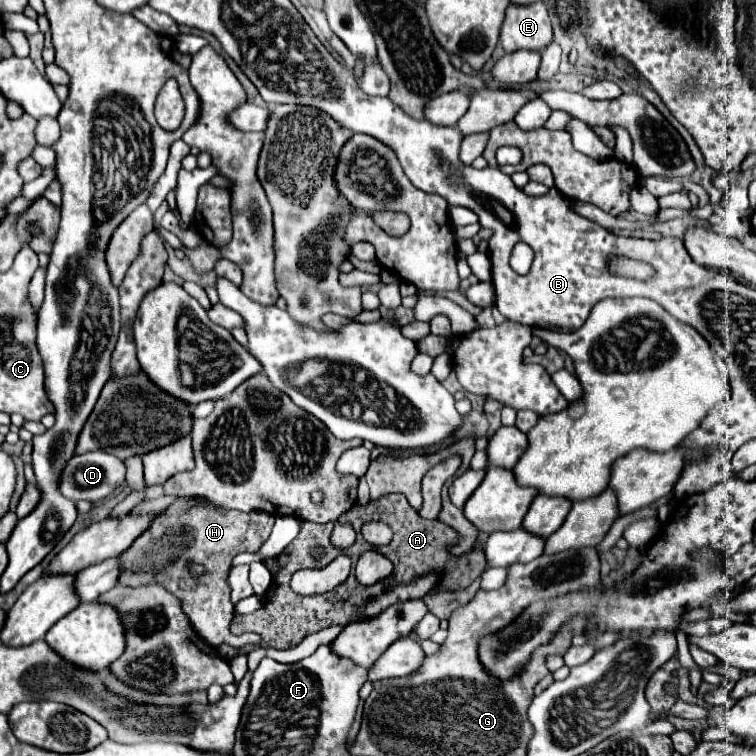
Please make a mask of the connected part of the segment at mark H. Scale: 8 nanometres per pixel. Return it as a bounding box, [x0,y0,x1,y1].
[120,497,274,649]

